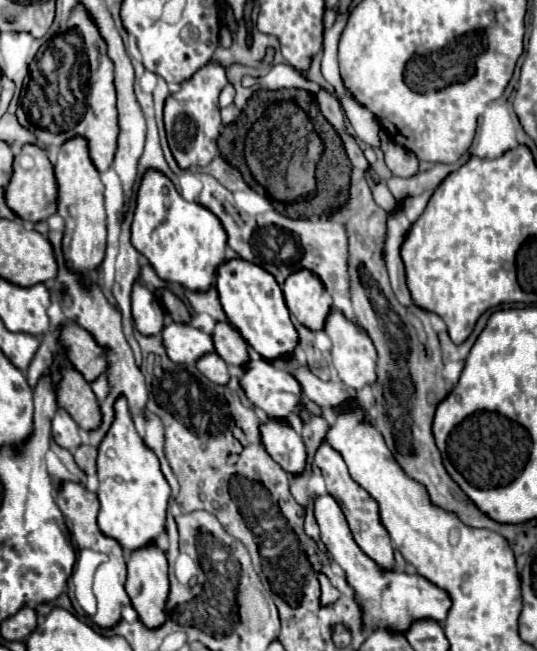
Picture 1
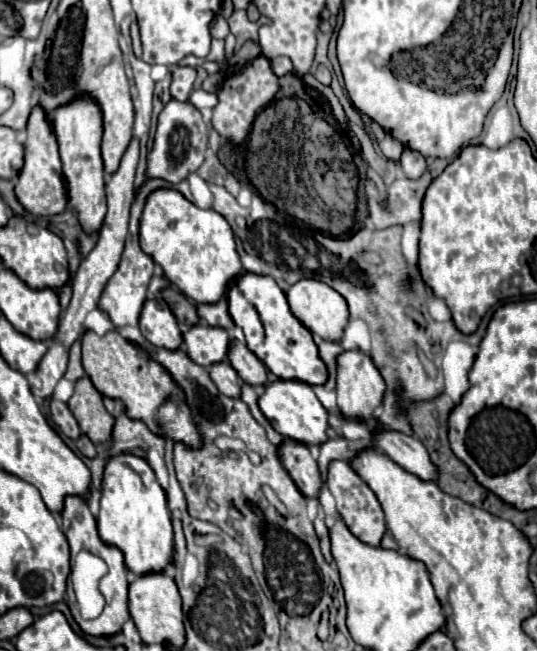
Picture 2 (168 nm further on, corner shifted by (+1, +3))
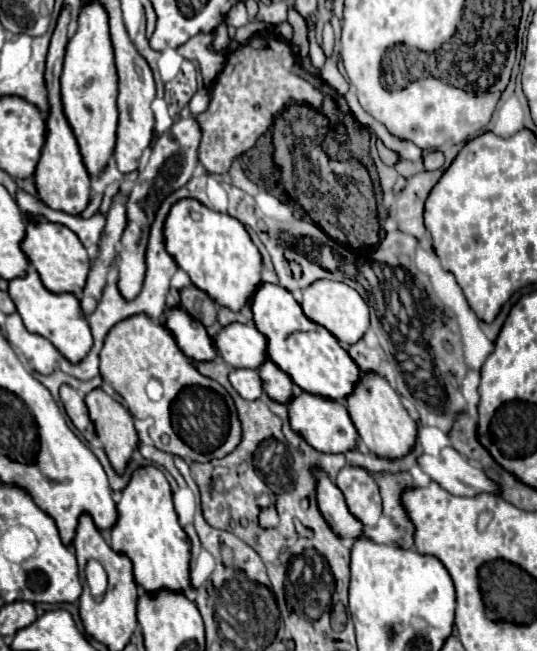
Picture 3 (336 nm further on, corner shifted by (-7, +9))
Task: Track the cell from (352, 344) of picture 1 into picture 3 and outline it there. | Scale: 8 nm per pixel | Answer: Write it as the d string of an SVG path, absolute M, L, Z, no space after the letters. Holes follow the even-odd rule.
M362 374L358 386L346 398L346 406L360 438L364 440L364 444L372 454L386 460L396 460L406 456L414 448L418 424L410 418L406 408L402 406L402 400L396 394L396 390L380 374Z

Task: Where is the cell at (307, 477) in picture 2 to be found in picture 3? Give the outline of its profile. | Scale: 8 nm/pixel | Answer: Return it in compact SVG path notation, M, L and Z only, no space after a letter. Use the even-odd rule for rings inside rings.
M316 470L316 478L318 478L318 508L326 518L328 526L342 540L360 538L364 532L362 522L348 510L344 494L322 470Z

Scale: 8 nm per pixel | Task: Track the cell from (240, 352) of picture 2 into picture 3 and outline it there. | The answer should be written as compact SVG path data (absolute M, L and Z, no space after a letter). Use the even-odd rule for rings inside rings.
M266 360L258 372L264 382L264 392L270 396L270 400L288 404L294 394L292 378L286 372L282 372L278 366L274 366L274 362L270 362L270 360Z

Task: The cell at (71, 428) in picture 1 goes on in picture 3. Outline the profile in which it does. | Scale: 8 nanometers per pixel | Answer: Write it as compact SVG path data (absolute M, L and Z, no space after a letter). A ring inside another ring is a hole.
M64 384L64 386L60 388L60 400L62 400L64 408L66 408L66 414L68 414L70 420L74 422L74 426L76 426L80 432L84 432L86 426L90 424L90 416L88 416L88 408L86 408L86 404L84 404L84 398L82 398L72 386Z

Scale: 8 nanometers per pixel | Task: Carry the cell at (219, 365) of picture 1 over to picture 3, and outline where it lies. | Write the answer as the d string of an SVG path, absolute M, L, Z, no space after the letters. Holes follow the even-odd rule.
M234 370L230 374L230 382L244 400L258 400L264 394L262 378L256 370Z

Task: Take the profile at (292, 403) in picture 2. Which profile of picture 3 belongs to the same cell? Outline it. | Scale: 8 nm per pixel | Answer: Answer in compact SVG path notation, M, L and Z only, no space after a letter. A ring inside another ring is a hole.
M302 392L300 396L294 396L288 402L288 410L290 410L292 430L296 434L300 434L318 452L344 454L348 450L358 450L358 432L356 432L350 416L348 416L348 410L344 408L344 404Z

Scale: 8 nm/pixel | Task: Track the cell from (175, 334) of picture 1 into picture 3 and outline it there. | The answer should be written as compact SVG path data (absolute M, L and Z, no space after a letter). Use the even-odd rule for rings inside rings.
M230 324L214 336L218 354L234 368L258 370L266 360L266 336L246 324Z

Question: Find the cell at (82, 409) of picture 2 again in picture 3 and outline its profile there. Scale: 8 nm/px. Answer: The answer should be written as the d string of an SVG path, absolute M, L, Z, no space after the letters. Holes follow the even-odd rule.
M100 388L86 396L86 406L112 468L116 474L124 474L132 452L138 448L138 432L132 414Z

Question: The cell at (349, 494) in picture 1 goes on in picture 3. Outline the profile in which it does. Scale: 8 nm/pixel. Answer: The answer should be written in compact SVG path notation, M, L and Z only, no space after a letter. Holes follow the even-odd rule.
M344 466L336 478L350 512L366 526L374 526L382 516L382 498L376 480L362 468Z

